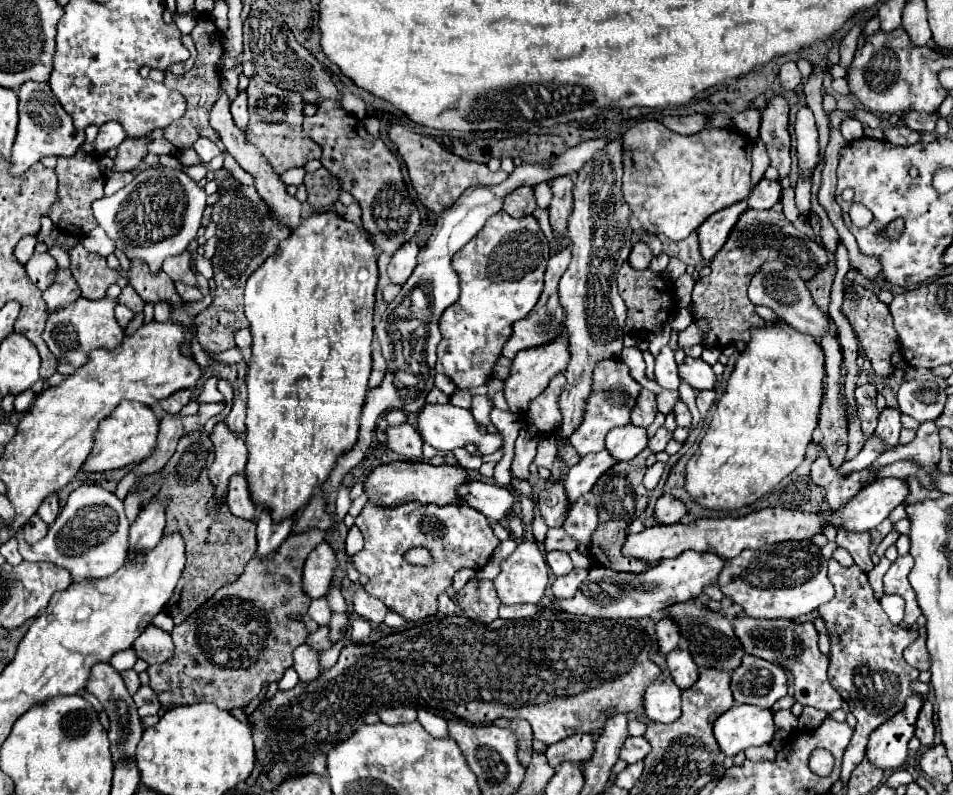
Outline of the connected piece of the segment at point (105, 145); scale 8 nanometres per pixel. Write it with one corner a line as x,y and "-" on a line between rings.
105,122
101,128
99,128
99,136
93,144
83,144
81,148
89,154
97,154
97,156
103,156
105,152
109,150
115,150
121,142
125,140
125,130
119,122

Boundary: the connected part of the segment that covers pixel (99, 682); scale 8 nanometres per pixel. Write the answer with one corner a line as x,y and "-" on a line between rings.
97,664
91,670
91,678
89,678
85,690
99,698
99,702
103,704
103,708
109,716
109,740
111,740
113,762
119,764
121,760
133,760
135,748
143,736
143,726
141,726
141,718
137,714
137,706
133,706
133,698
127,692
121,674
111,664

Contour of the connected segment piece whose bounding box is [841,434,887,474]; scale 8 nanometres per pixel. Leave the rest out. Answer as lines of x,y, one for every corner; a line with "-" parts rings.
871,434
863,446
863,450
853,458
853,460
847,460
843,466
841,466
841,474
849,474
853,470
861,470
861,468
867,468
871,466
883,452
887,450
887,444
877,436
877,434

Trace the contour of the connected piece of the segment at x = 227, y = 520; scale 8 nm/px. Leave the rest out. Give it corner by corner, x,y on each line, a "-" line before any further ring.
199,428
179,440
175,454
157,474
147,474
137,484
137,490
145,490
151,484
161,482
161,488
153,500
167,500
167,526
163,534
181,534
185,542
187,564
173,596
165,604
165,612
173,618
175,624
185,622
187,616
191,616
215,594
215,590
235,582
257,548
255,522
233,516
227,502
217,500
217,490
207,476
213,458
213,442
209,440
205,428

